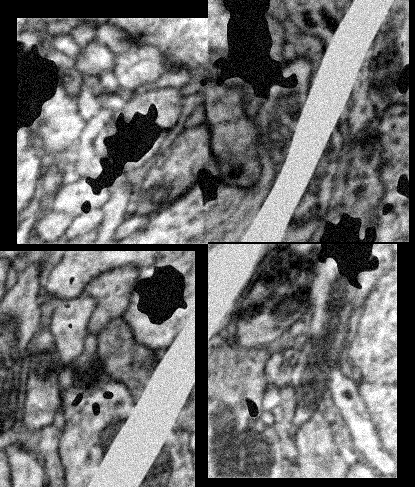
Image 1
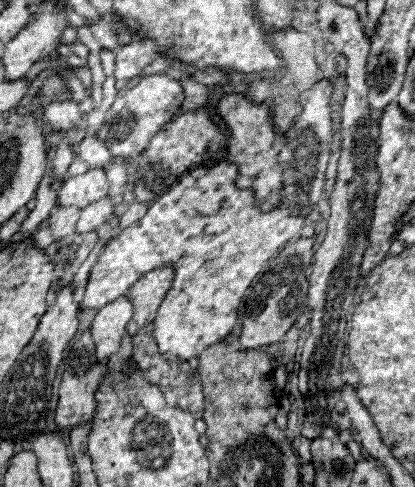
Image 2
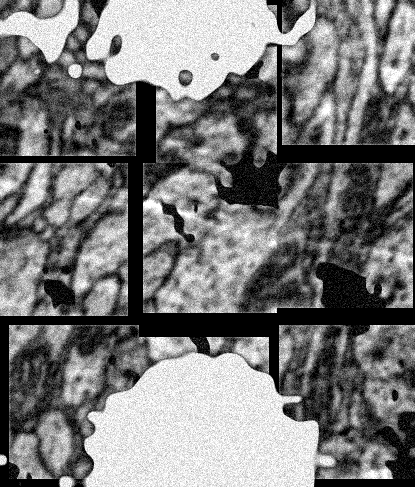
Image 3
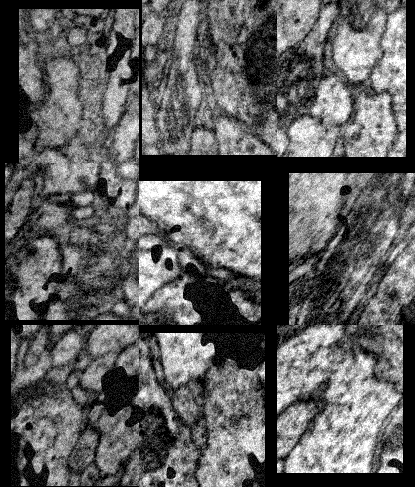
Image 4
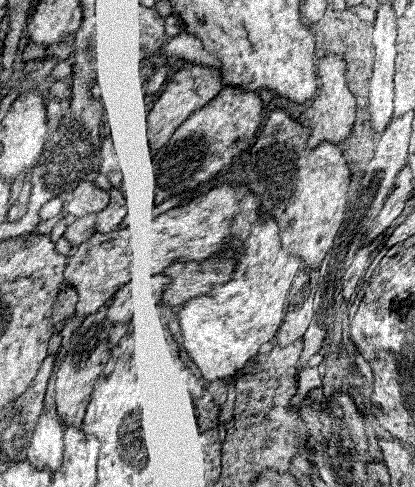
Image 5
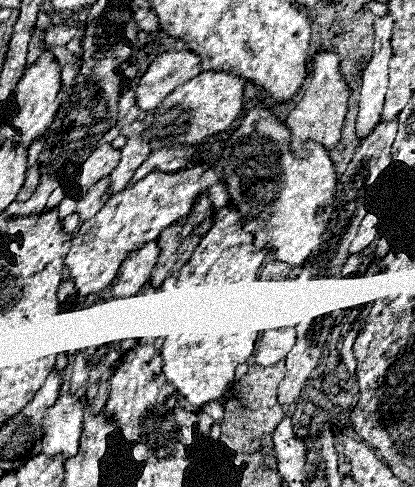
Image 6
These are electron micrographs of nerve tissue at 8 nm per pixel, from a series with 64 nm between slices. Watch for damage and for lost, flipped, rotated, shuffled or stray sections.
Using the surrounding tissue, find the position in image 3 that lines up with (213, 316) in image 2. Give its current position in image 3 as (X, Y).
(212, 305)

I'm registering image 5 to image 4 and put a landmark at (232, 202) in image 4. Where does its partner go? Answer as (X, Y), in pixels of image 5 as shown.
(264, 11)

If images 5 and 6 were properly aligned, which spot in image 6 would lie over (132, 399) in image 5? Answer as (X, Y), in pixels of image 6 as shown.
(149, 401)

